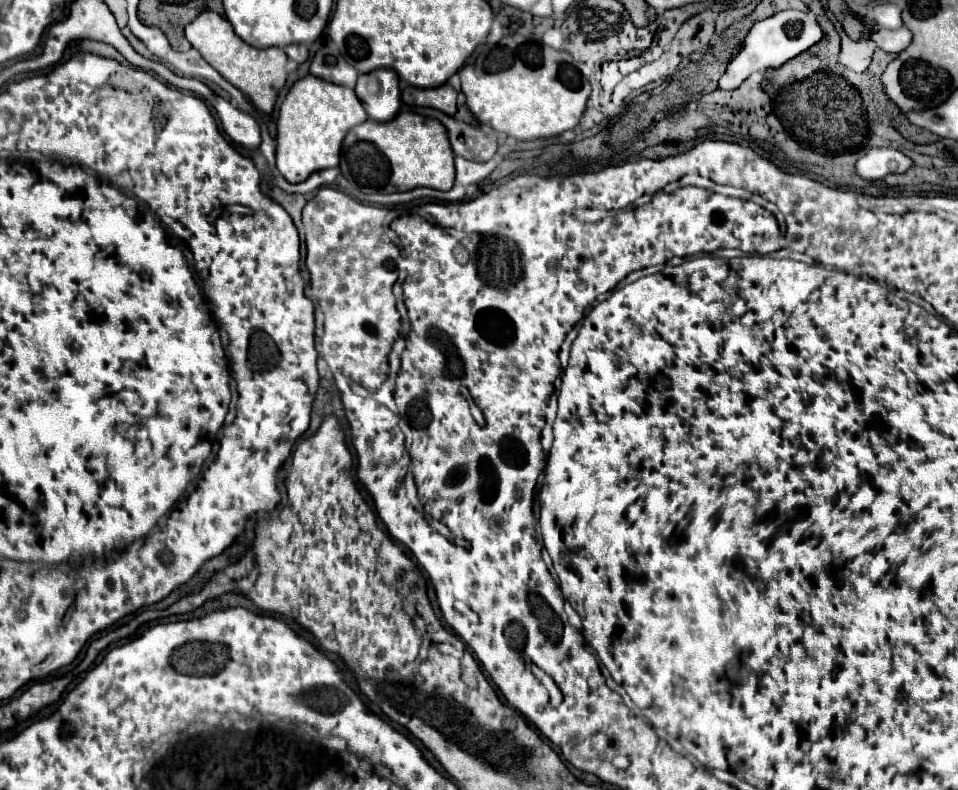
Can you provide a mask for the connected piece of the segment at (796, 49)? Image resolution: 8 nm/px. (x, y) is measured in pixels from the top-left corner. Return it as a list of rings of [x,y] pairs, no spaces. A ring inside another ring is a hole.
[[[779,11],[763,21],[757,21],[749,33],[745,35],[741,51],[733,57],[729,63],[725,75],[719,79],[719,89],[737,89],[751,73],[759,71],[765,73],[767,69],[777,69],[789,59],[797,57],[799,53],[807,51],[811,45],[819,43],[823,37],[823,31],[817,23],[817,17],[813,13],[803,13],[803,11]]]

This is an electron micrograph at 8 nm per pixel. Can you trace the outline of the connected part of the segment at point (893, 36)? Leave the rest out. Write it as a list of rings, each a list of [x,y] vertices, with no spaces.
[[[907,27],[889,31],[889,29],[879,29],[877,33],[871,35],[871,39],[877,43],[877,47],[881,47],[883,51],[889,53],[899,53],[903,51],[909,43],[911,43],[911,31]]]

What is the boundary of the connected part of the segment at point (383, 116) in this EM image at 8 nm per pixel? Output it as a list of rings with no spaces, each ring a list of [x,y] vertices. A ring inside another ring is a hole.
[[[375,69],[367,75],[361,75],[357,81],[357,97],[361,99],[367,115],[373,121],[391,121],[401,109],[401,89],[399,77],[391,69]],[[375,81],[377,93],[369,93],[367,85]]]

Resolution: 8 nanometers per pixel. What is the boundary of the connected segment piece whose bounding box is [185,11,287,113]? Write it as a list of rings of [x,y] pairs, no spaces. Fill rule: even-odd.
[[[213,11],[199,13],[199,17],[185,27],[185,37],[203,55],[203,59],[207,59],[229,83],[235,83],[235,87],[239,87],[259,111],[263,113],[273,111],[277,95],[287,79],[285,73],[287,55],[279,47],[255,49],[247,45],[243,39],[235,35],[231,23]]]

